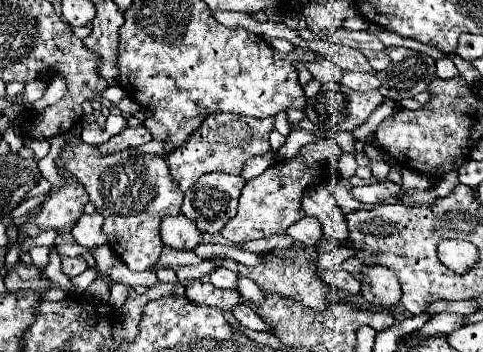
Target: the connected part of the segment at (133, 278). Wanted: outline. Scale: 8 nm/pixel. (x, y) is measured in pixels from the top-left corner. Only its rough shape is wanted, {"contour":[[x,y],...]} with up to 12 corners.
{"contour":[[122,261],[108,271],[110,285],[152,287],[156,273],[130,271]]}

